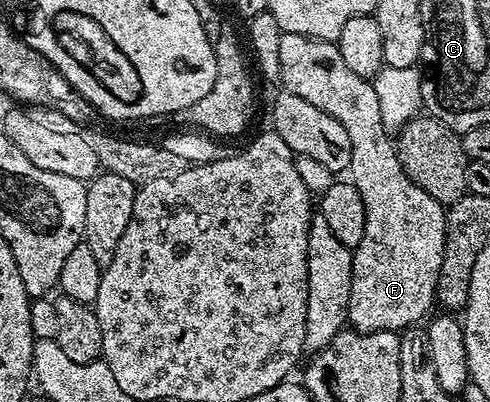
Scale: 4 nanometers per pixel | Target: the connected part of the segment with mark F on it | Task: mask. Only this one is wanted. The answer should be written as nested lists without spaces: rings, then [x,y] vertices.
[[[284,32],[277,71],[286,91],[297,94],[297,98],[305,98],[305,102],[313,102],[313,106],[325,110],[325,114],[333,114],[333,118],[337,118],[337,122],[341,122],[341,126],[345,126],[345,131],[349,133],[349,180],[361,194],[361,202],[365,202],[365,238],[361,238],[361,242],[353,249],[353,282],[347,316],[350,327],[356,332],[399,332],[418,325],[419,319],[432,311],[431,304],[433,308],[436,303],[435,287],[441,274],[447,233],[444,205],[429,198],[429,194],[425,194],[425,190],[421,190],[421,186],[417,186],[409,174],[405,174],[396,145],[382,124],[380,103],[377,102],[372,81],[353,74],[353,70],[345,66],[338,43]]]

